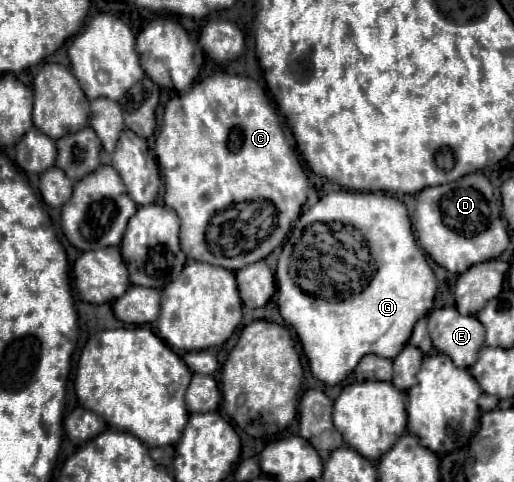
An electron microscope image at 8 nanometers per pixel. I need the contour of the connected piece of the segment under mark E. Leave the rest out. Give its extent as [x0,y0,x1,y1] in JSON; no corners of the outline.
[428,306,484,368]

